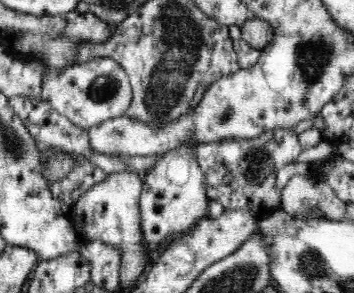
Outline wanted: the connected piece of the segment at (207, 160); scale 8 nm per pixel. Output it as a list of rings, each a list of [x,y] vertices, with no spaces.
[[[295,128],[268,130],[251,139],[229,138],[218,142],[197,144],[197,159],[205,176],[207,197],[220,202],[224,210],[250,209],[257,214],[259,219],[262,219],[281,206],[281,190],[278,190],[275,185],[278,170],[298,158],[298,154],[302,151]]]

